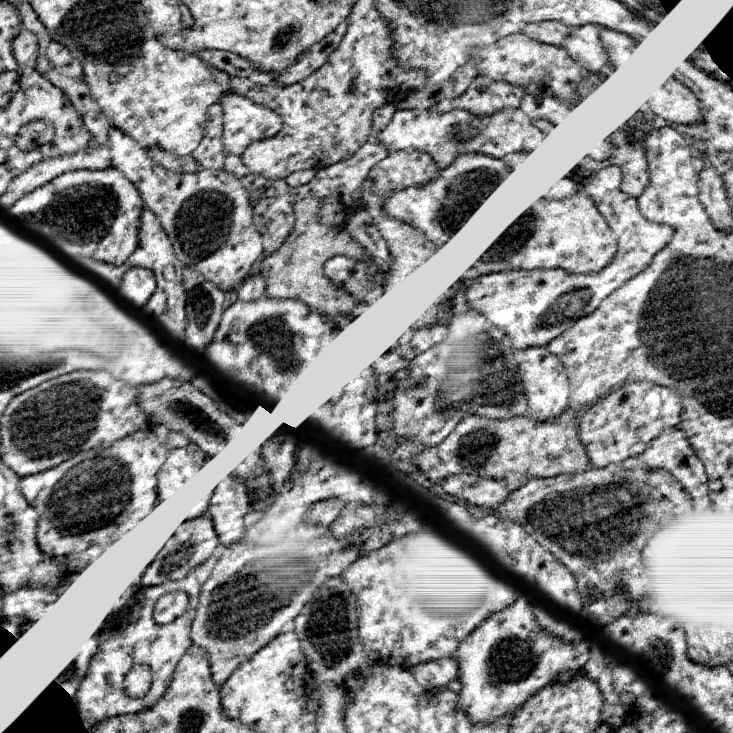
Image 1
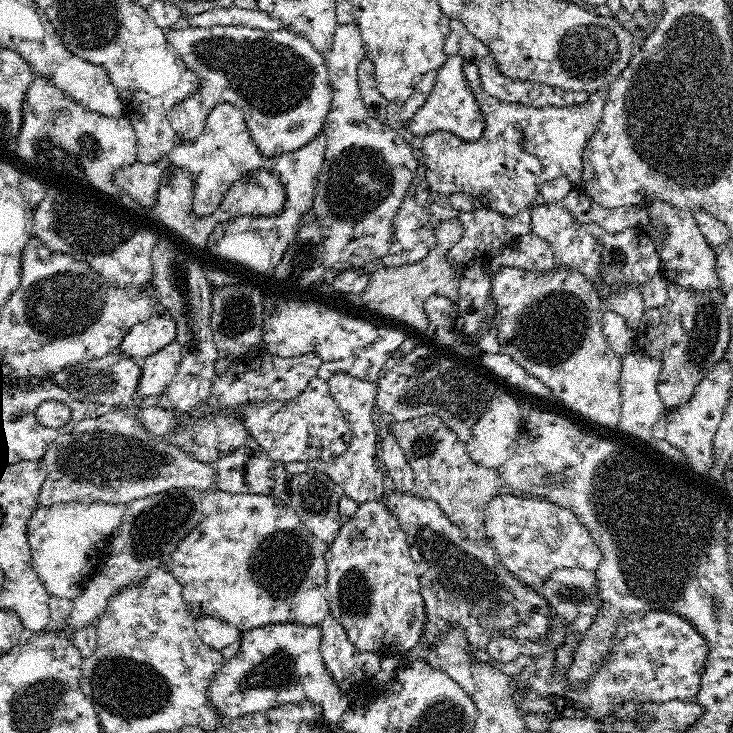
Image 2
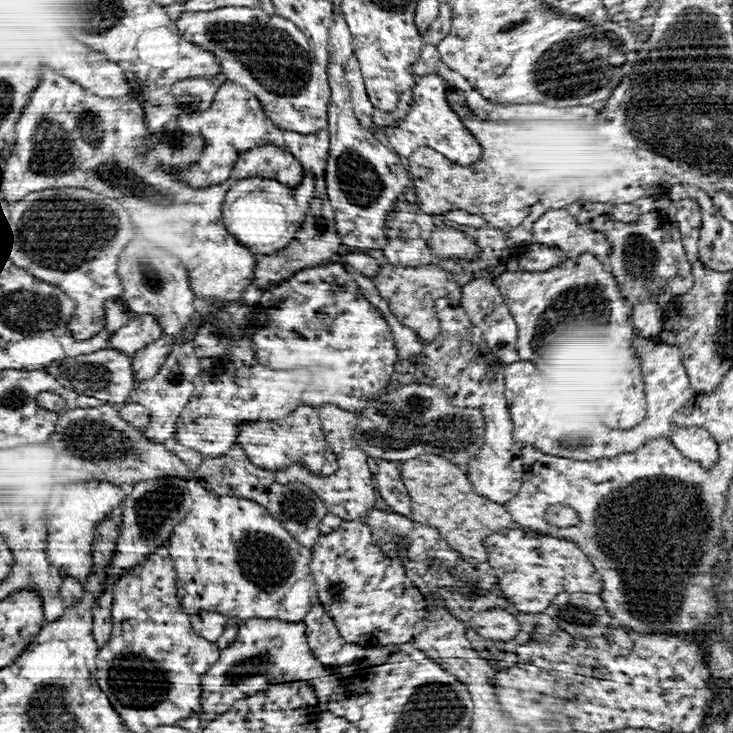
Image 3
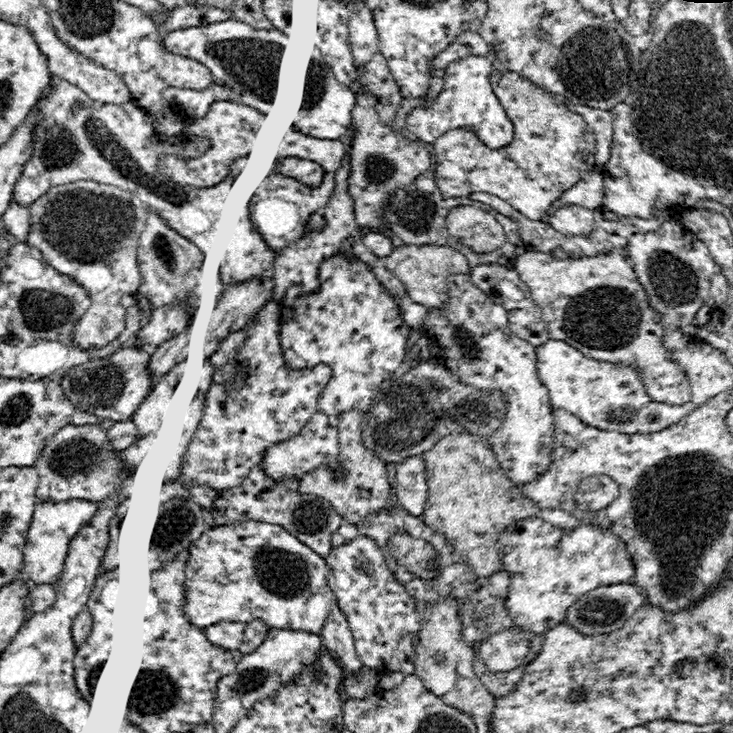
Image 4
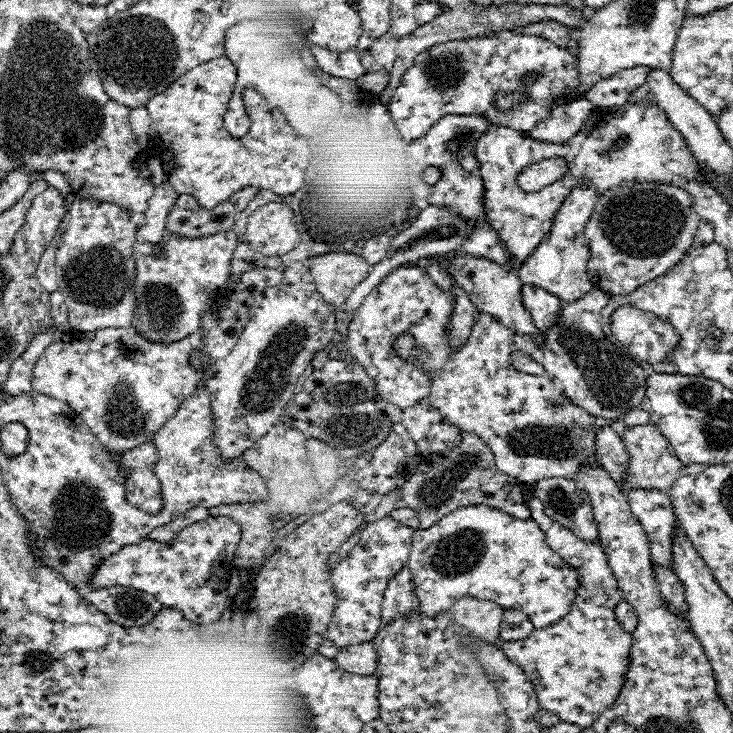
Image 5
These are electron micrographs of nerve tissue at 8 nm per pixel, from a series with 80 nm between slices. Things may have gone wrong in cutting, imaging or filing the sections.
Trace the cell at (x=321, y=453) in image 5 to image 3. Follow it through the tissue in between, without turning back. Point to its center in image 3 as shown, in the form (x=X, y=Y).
(x=392, y=484)

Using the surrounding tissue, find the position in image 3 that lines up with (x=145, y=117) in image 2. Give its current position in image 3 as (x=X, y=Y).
(x=146, y=93)

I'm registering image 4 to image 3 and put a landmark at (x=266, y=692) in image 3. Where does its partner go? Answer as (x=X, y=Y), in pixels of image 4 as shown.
(x=286, y=698)

